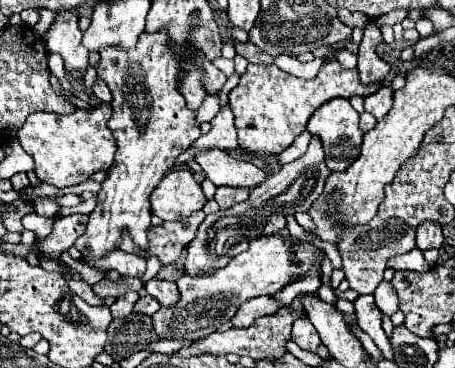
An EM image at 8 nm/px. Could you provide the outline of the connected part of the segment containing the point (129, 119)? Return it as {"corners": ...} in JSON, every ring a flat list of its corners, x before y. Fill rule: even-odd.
{"corners":[[164,32,158,34,140,34,140,40,134,48,124,50,124,48,102,48,100,50,100,62,98,62,98,78,104,80,114,96,112,100,112,116,108,120,108,128,112,130,118,150,114,156,112,168,108,168,106,180,102,180,102,188,96,194,98,204,90,212,90,222,86,232,76,240,76,248,82,254,82,260,94,268,94,262,104,258,106,254,118,250,120,240,124,236,124,230,128,236,132,236,134,244,144,250,148,248,148,228,150,228,150,204,148,198,152,190,158,186,158,182,164,178,164,174,170,170,174,164,174,158,184,152,198,136,200,128,194,120,194,112,186,108,186,102,182,94,178,92,178,72,180,64,176,56,172,54,168,46,168,38]]}

